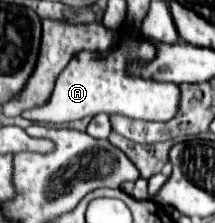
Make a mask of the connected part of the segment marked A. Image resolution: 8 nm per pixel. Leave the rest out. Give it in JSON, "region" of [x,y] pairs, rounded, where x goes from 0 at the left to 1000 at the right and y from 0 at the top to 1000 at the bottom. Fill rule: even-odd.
{"region":[[[563,126],[553,188],[507,224],[498,260],[433,242],[433,233],[367,233],[340,251],[340,269],[312,287],[312,305],[274,332],[256,395],[228,430],[228,448],[191,475],[116,493],[98,520],[144,547],[340,547],[377,538],[395,520],[451,520],[470,502],[488,511],[572,511],[600,529],[647,538],[730,538],[777,547],[823,511],[833,475],[833,386],[795,368],[721,368],[721,359],[665,359],[647,341],[600,341],[581,323],[581,296],[600,269],[674,269],[693,278],[721,260],[721,206],[702,206],[684,179],[637,179],[647,152],[600,143],[600,126]]]}

